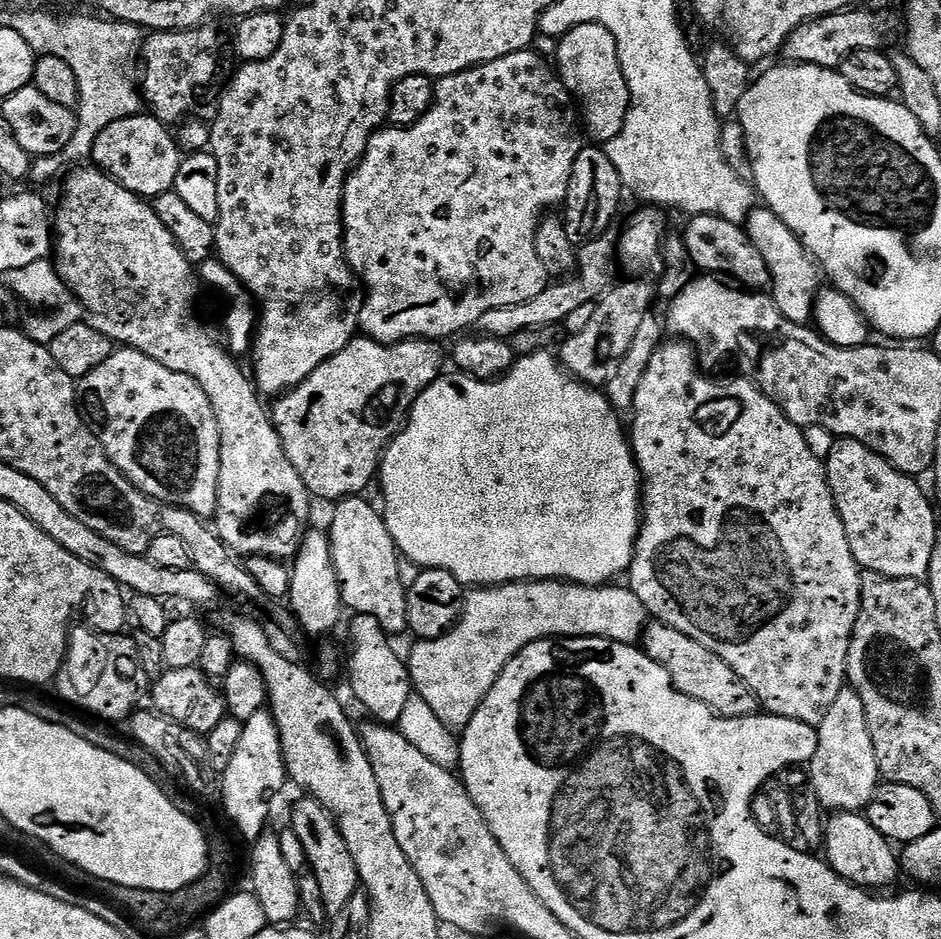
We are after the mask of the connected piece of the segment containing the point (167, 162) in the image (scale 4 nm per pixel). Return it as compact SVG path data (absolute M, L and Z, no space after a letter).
M151 114L110 122L110 126L94 138L91 163L138 197L155 198L158 194L166 194L174 189L174 178L178 178L178 166L182 159L177 137L168 132L171 132L169 125Z

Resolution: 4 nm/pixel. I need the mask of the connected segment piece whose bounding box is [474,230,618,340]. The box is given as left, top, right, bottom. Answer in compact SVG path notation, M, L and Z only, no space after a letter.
M609 230L603 236L596 236L590 242L579 245L575 253L575 267L571 274L549 283L547 288L538 294L538 298L530 298L530 302L518 302L518 306L502 306L494 310L486 310L474 328L477 333L496 336L500 340L508 340L527 328L546 326L547 324L563 324L574 310L587 304L596 304L600 297L613 287L618 273L618 236Z

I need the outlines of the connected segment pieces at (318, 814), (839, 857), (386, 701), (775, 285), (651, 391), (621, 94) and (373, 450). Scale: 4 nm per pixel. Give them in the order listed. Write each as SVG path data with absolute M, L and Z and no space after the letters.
M311 798L303 799L292 808L290 827L294 834L298 834L302 850L306 850L307 867L314 878L318 878L318 887L322 889L322 906L326 906L329 917L334 917L346 907L350 898L354 898L356 892L361 891L358 866L354 866L354 858L350 858L350 849L346 846L346 838L342 838L336 819L328 813L326 806Z
M837 812L827 817L824 826L823 851L828 851L826 863L828 867L834 869L844 880L851 880L865 890L888 890L896 880L896 875L901 875L902 865L898 859L898 852L895 847L874 826L867 818L867 815L858 812Z
M353 615L348 630L346 648L346 676L355 698L373 715L377 723L389 726L398 723L414 689L405 661L392 648L391 639L376 618L369 615Z
M766 206L753 207L746 221L746 231L750 242L758 246L758 254L762 254L766 262L770 295L774 306L782 310L782 318L790 318L790 322L795 324L811 325L814 302L822 287L822 269L816 259L804 249L804 244L793 234L790 226L786 226L786 222Z
M672 338L660 345L660 349L650 358L650 366L646 366L646 374L642 374L642 380L638 382L638 392L634 394L634 406L630 419L632 419L632 428L630 424L630 443L632 445L632 455L636 458L636 466L640 469L640 478L642 481L642 519L640 521L640 535L636 537L636 552L632 556L632 567L626 573L627 583L630 585L632 592L642 598L642 606L646 606L649 617L655 618L659 623L668 624L674 630L686 634L686 638L694 638L694 642L702 642L706 650L714 650L746 686L755 694L760 701L765 713L781 716L782 718L794 718L798 722L806 722L813 726L820 725L826 718L826 709L832 705L834 698L846 686L846 677L848 674L848 651L852 641L852 631L858 622L860 613L860 578L862 569L857 564L854 554L850 550L850 542L846 538L846 530L842 526L842 518L836 509L836 503L832 497L832 491L828 485L828 469L825 461L814 458L810 451L810 446L806 446L804 429L800 428L790 418L786 418L784 409L780 405L760 391L759 387L751 379L748 380L711 380L708 376L703 376L699 372L701 369L697 364L698 357L691 344L679 339Z
M583 24L571 28L565 36L559 37L554 55L554 64L566 90L578 105L583 127L589 141L607 146L618 134L626 122L630 106L630 90L626 74L622 74L622 62L618 62L618 46L614 34L601 24Z
M354 338L345 348L338 350L338 354L334 354L326 362L322 362L322 366L318 366L318 370L311 372L307 378L300 383L291 392L285 392L283 396L275 401L276 405L271 405L270 415L272 424L278 430L280 441L282 442L282 450L286 450L286 458L290 458L290 466L294 466L294 470L298 470L298 478L302 478L302 482L308 487L309 493L313 497L316 496L320 500L332 500L331 502L339 502L348 499L349 496L359 496L367 493L367 488L373 487L374 481L377 479L380 471L380 459L384 457L384 451L388 449L388 443L396 437L396 433L404 427L408 413L412 410L412 404L422 394L422 390L426 390L439 376L445 371L444 360L446 364L446 352L440 349L441 345L435 340L425 340L417 338L414 340L400 340L396 344L379 344L377 340L367 338Z

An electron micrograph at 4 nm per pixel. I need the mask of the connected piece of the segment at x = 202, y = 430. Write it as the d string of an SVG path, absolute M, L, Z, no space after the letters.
M117 347L90 374L86 374L78 381L76 386L76 399L79 403L81 413L92 432L100 439L105 454L114 462L114 466L131 482L133 488L142 490L150 498L154 498L159 504L169 504L182 510L190 510L195 516L201 518L212 518L216 515L216 503L218 502L218 470L220 469L220 431L218 422L214 418L214 406L210 406L210 398L202 390L202 386L194 378L186 374L178 374L174 370L166 370L162 362L154 362L154 358L147 356L145 352L139 352L137 348Z

